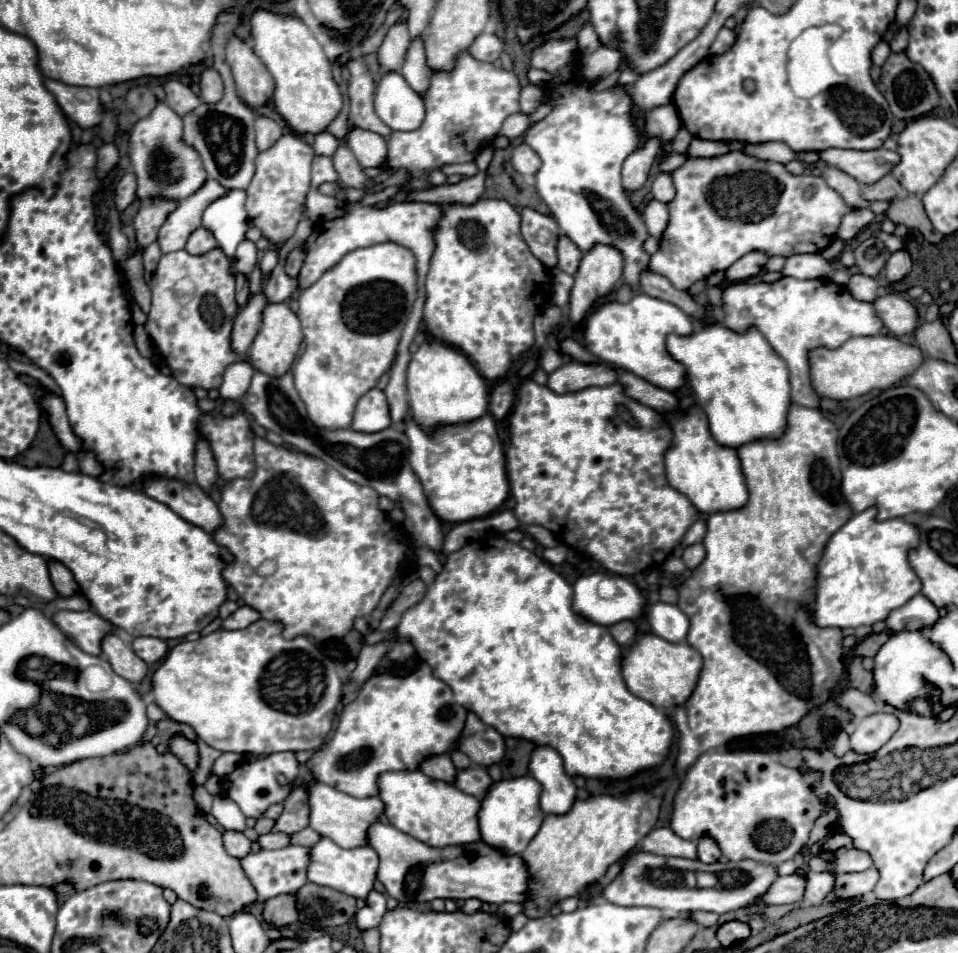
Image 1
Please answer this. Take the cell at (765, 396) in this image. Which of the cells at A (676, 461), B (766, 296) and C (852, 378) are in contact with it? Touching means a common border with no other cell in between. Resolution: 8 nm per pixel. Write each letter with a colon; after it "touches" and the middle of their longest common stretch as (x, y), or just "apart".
A: touches (709, 428)
B: touches (771, 347)
C: apart

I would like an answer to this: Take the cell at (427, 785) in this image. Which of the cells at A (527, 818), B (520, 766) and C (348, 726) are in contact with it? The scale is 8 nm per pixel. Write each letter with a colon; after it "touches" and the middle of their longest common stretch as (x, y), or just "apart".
A: touches (477, 820)
B: apart
C: touches (390, 771)

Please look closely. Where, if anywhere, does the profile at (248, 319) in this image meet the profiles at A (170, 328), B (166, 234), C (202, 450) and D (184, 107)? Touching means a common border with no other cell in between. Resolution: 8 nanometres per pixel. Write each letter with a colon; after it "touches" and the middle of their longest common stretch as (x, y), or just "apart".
A: touches (230, 335)
B: apart
C: apart
D: apart

